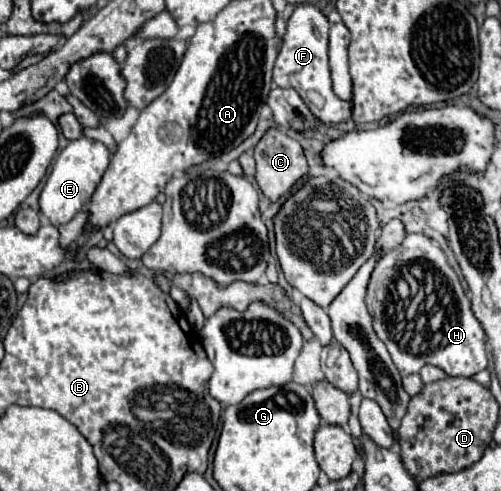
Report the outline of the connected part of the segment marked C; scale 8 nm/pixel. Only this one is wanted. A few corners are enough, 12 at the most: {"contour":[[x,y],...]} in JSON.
{"contour":[[276,128],[254,148],[270,202],[308,176],[302,146]]}

